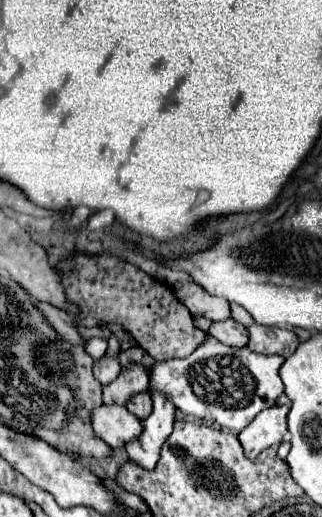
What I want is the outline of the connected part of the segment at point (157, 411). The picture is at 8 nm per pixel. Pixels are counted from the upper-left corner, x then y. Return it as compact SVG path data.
M148 389L148 393L152 397L152 413L148 415L148 419L142 419L144 431L132 443L128 443L126 451L128 457L140 467L154 469L160 459L160 447L172 433L176 407L168 403L168 399L164 399L164 395L160 395L158 391Z

